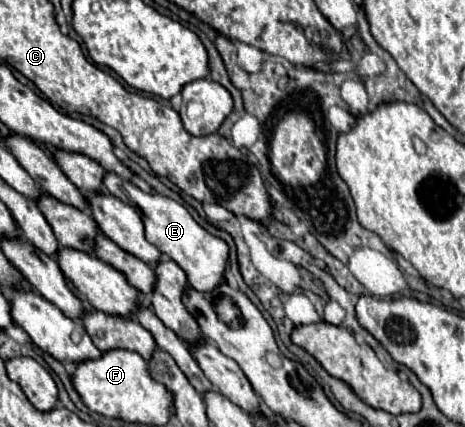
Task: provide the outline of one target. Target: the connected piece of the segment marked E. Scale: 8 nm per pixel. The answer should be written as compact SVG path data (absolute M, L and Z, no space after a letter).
M105 172L103 186L113 196L121 198L121 202L135 206L139 210L141 220L145 224L145 238L153 246L157 246L161 254L173 258L183 268L189 284L195 290L213 292L213 288L221 284L225 268L227 268L227 256L229 256L227 244L221 238L215 238L207 230L203 230L179 202L175 202L175 200L171 200L159 192L153 192L153 194L143 192L139 186L117 176L115 172Z

